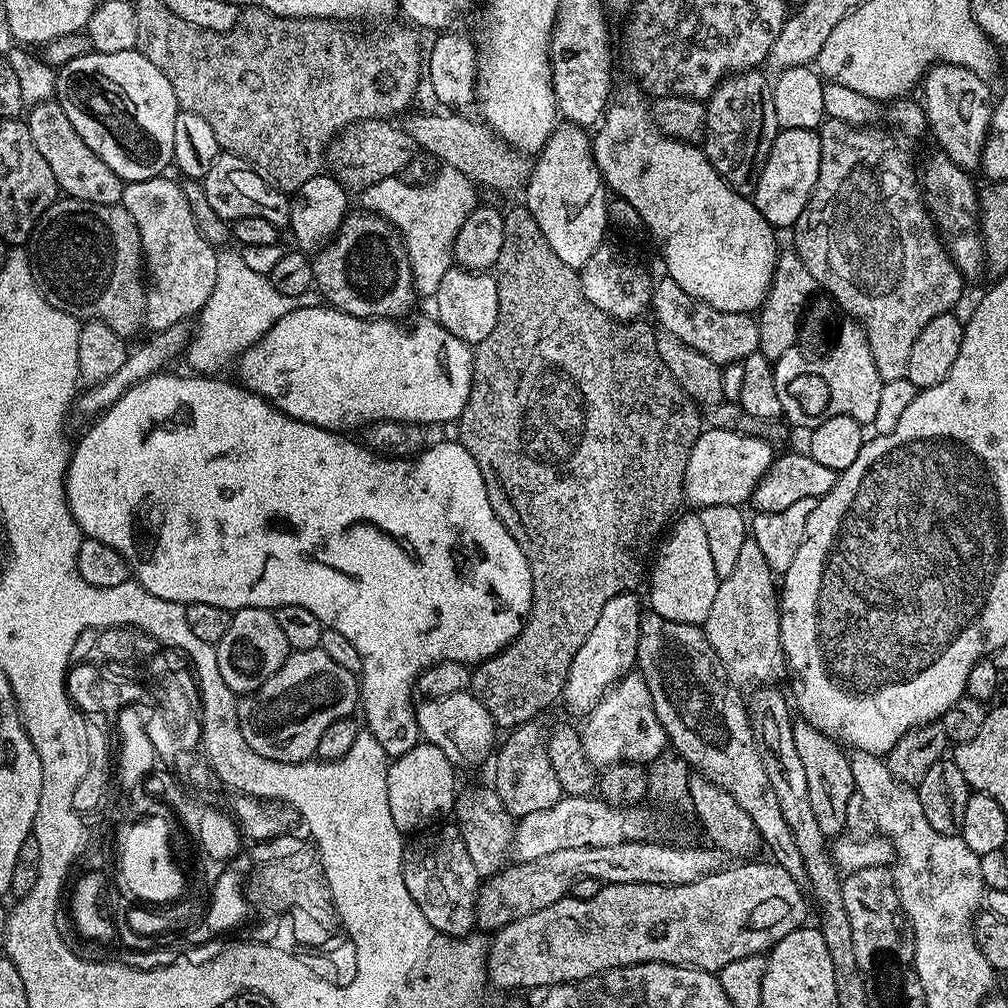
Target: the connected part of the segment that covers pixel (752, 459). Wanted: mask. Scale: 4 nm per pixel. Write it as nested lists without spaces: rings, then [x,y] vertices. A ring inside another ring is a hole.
[[[705,427],[690,450],[684,475],[684,500],[700,508],[714,504],[744,506],[774,459],[773,445],[760,436]]]

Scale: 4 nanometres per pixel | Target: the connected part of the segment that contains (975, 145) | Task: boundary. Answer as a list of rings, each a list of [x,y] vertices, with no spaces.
[[[935,63],[924,74],[922,89],[924,88],[924,100],[922,107],[927,127],[932,128],[932,136],[937,140],[939,149],[949,156],[960,168],[965,170],[979,169],[982,150],[986,142],[986,134],[992,117],[992,105],[994,92],[988,89],[989,81],[985,77],[974,74],[969,68],[963,68],[957,64]]]

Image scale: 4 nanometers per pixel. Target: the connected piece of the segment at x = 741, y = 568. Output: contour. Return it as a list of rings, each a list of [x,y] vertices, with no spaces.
[[[750,538],[742,542],[734,570],[719,581],[714,604],[702,627],[729,677],[768,682],[771,676],[785,671],[784,648],[780,644],[778,594],[772,586],[772,579],[774,573],[766,558],[762,558],[762,550],[758,550]]]

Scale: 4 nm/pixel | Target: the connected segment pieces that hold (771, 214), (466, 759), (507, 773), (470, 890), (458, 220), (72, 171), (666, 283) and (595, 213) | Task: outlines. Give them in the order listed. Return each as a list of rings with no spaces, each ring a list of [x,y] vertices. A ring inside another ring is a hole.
[[[780,128],[770,146],[770,154],[762,166],[754,193],[754,206],[773,229],[791,229],[798,222],[806,202],[810,202],[818,182],[818,166],[822,158],[820,133],[810,129]]]
[[[471,691],[455,692],[449,696],[430,696],[421,699],[415,709],[421,737],[440,747],[455,766],[472,764],[475,760],[482,759],[488,751],[493,751],[497,743],[498,725],[486,710],[486,706],[482,706],[482,702],[478,702],[478,698]]]
[[[539,723],[518,724],[507,733],[499,745],[496,756],[496,781],[494,787],[502,806],[514,818],[534,814],[534,810],[550,810],[561,798],[558,774],[548,757],[545,733],[540,733]]]
[[[436,832],[433,836],[430,834],[420,834],[415,837],[416,840],[407,845],[404,849],[404,861],[402,862],[402,878],[406,882],[406,890],[410,890],[410,898],[418,902],[418,910],[426,914],[426,922],[434,926],[447,936],[467,936],[477,927],[476,922],[476,895],[480,892],[482,877],[478,870],[474,870],[474,862],[470,858],[470,850],[466,850],[464,841],[459,835],[443,836]]]
[[[448,165],[441,167],[425,184],[405,185],[401,177],[390,176],[361,191],[363,209],[388,220],[403,238],[412,279],[421,297],[435,297],[443,275],[452,267],[453,243],[466,218],[477,207],[476,191],[468,176]]]
[[[51,98],[31,105],[26,112],[26,123],[30,138],[34,138],[34,146],[38,146],[38,154],[46,158],[50,170],[54,173],[57,189],[65,197],[95,204],[120,204],[123,201],[125,181],[120,180],[118,174],[114,174],[114,170],[110,170],[110,166],[106,166],[106,162],[102,162],[102,158],[98,158],[98,154],[94,154],[94,150],[90,150],[86,142],[82,142],[82,138],[78,138],[78,130],[70,126],[70,118],[66,118],[66,110],[62,110],[58,101]]]
[[[667,278],[656,280],[651,285],[650,312],[656,315],[655,323],[663,331],[674,334],[674,338],[682,338],[688,346],[706,354],[718,365],[727,366],[735,362],[743,362],[750,354],[760,351],[759,319],[747,312],[727,312],[702,302],[696,296],[686,294],[678,282]]]
[[[560,122],[553,127],[548,140],[540,149],[531,165],[526,187],[523,189],[523,203],[530,210],[534,222],[538,222],[538,230],[550,242],[550,250],[566,262],[566,266],[580,270],[586,264],[591,255],[605,243],[604,231],[610,228],[607,216],[607,206],[610,201],[609,193],[598,166],[594,162],[592,153],[592,136],[581,125]]]

